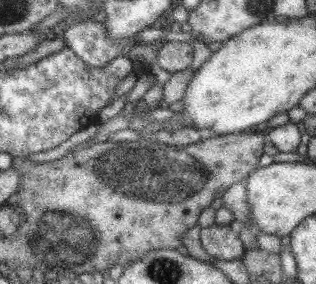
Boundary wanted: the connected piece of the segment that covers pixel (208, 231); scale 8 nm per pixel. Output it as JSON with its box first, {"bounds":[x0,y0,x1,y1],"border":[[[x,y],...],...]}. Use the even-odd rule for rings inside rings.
{"bounds":[200,222,245,261],"border":[[[215,222],[200,228],[200,242],[207,255],[221,261],[239,260],[245,253],[238,233]]]}

